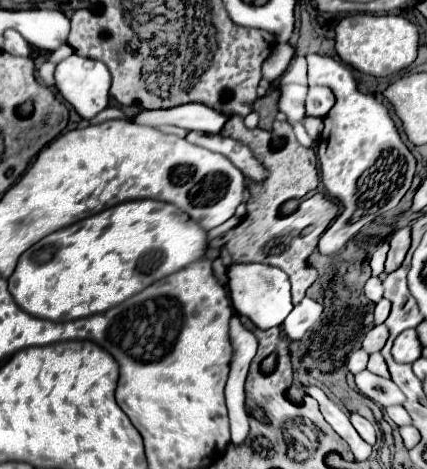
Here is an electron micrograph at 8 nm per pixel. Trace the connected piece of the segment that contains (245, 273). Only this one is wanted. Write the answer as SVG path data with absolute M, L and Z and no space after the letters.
M262 263L230 265L228 267L228 287L230 287L230 299L234 303L236 313L248 317L260 329L280 327L294 307L290 301L288 275L270 265L262 265Z

